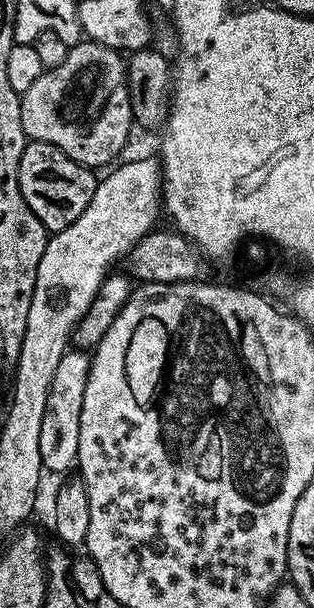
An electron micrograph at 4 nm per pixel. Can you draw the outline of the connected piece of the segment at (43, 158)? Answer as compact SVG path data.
M27 141L22 150L18 165L18 187L32 212L40 220L40 224L48 232L63 230L88 208L92 196L96 192L99 179L94 178L95 171L89 166L82 166L72 156L60 152L47 142Z

